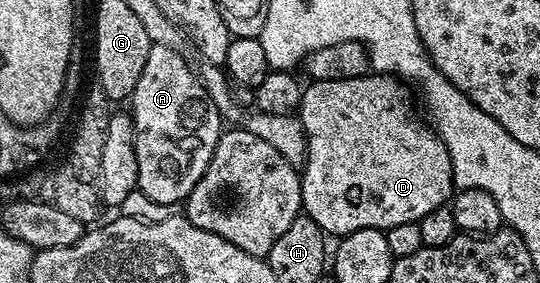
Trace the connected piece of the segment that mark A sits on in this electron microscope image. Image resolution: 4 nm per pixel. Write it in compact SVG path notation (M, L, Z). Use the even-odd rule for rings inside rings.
M152 45L146 56L146 68L138 76L138 84L130 99L132 131L134 132L134 156L138 158L138 189L150 200L158 204L170 204L175 207L187 199L188 194L202 180L214 148L222 133L222 119L218 108L210 100L206 88L200 82L200 76L184 59L185 55L173 46Z

